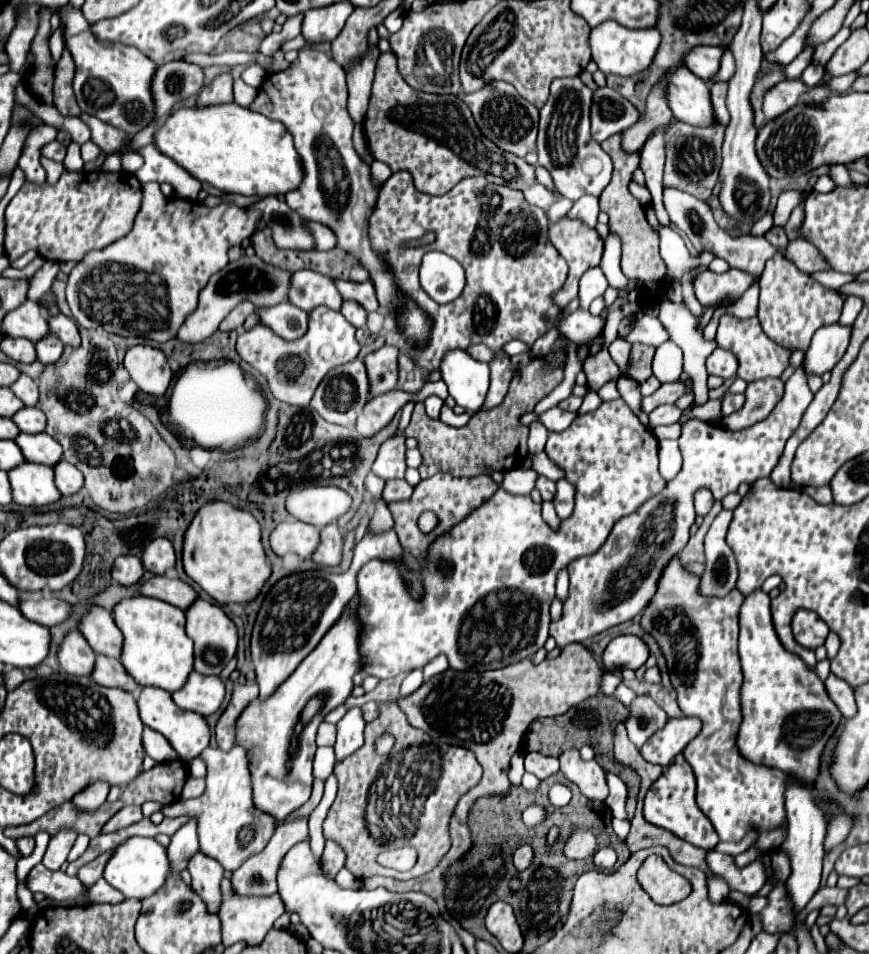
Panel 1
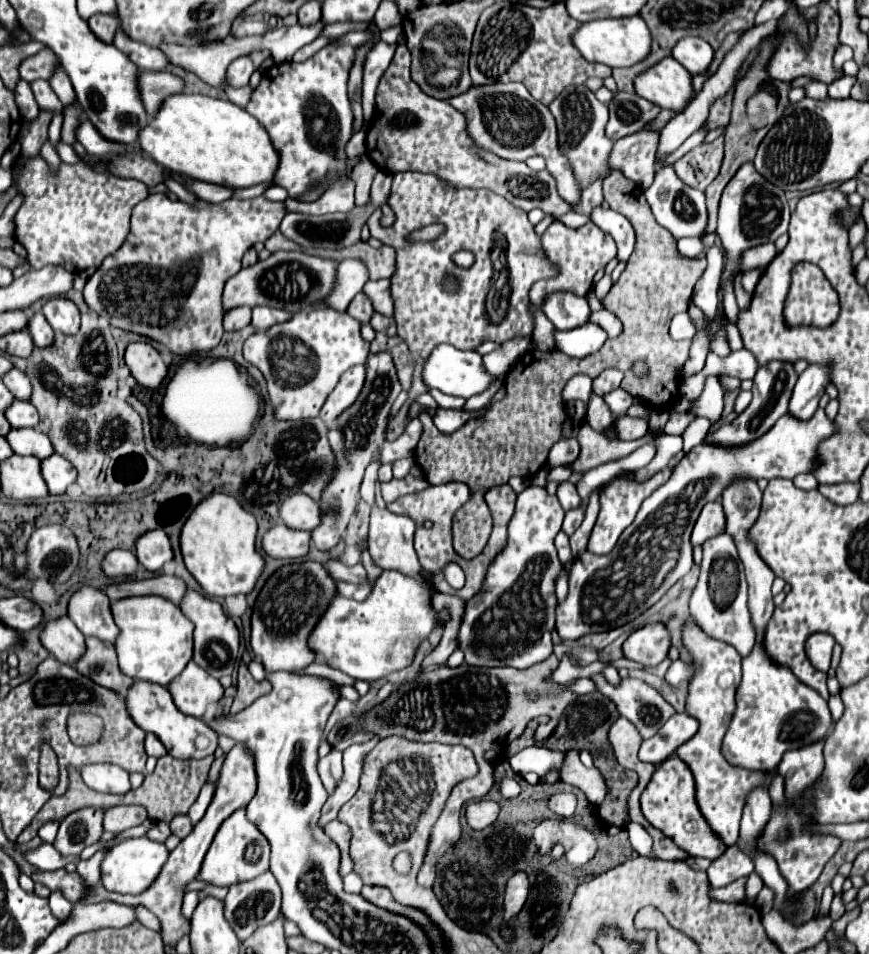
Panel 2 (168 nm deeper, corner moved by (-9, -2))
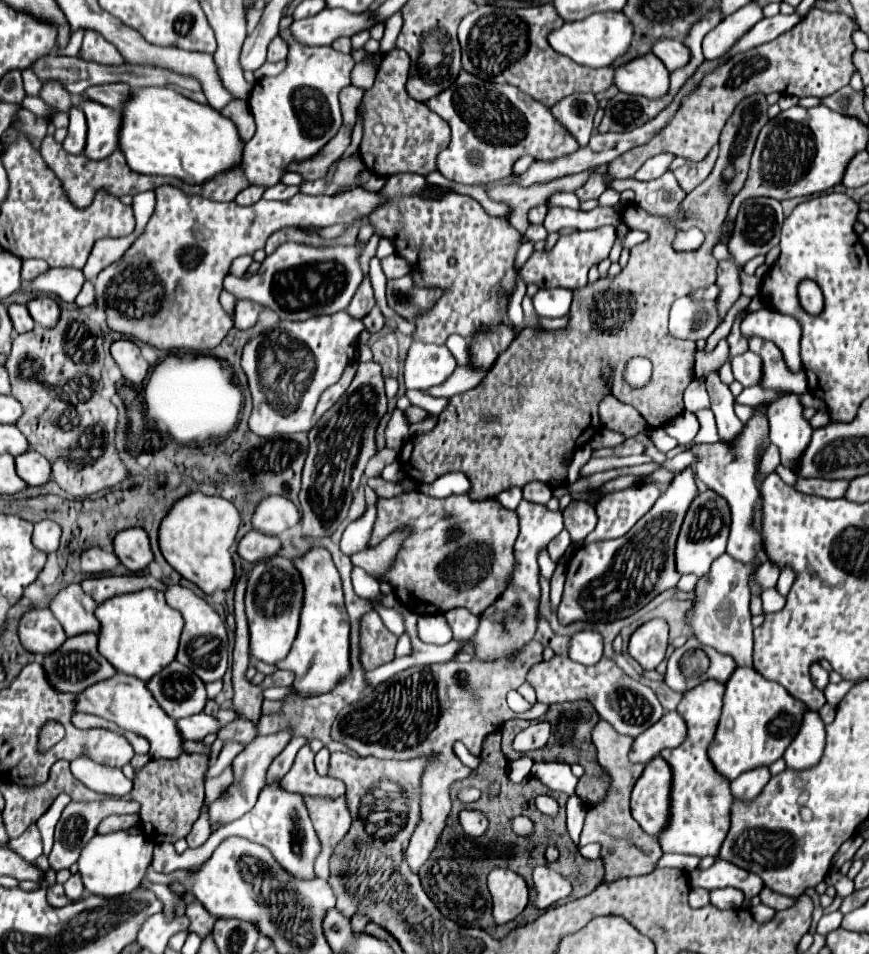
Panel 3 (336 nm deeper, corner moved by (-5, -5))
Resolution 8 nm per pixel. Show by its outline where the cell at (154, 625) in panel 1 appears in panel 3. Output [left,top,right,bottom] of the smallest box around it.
[96,590,182,682]

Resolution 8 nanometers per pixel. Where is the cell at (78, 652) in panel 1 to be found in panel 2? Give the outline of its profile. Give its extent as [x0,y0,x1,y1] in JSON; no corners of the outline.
[40,617,86,665]

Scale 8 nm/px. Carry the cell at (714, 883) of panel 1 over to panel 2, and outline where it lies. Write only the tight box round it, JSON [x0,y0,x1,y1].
[706,845,754,887]

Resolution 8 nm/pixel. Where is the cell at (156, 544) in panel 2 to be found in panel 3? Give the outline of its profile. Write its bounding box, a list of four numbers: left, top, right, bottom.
[114,528,152,570]

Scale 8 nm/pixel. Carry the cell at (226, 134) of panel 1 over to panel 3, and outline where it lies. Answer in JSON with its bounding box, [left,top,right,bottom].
[118,88,242,184]

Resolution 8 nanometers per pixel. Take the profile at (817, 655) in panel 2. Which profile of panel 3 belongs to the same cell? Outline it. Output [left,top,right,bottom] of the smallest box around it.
[810,664,828,690]

